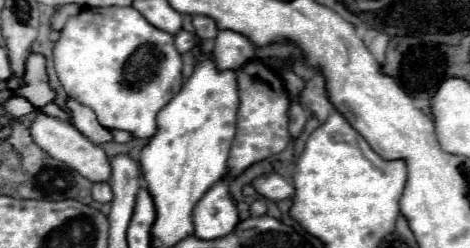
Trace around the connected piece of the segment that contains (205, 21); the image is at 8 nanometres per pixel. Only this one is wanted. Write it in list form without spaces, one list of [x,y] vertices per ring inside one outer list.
[[[193,16],[193,26],[195,26],[195,32],[201,40],[207,40],[207,38],[215,38],[219,28],[217,28],[217,22],[209,16]]]

